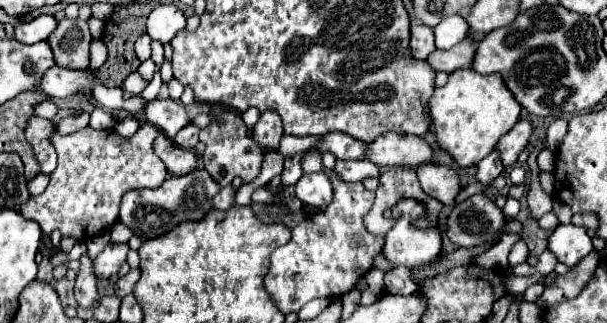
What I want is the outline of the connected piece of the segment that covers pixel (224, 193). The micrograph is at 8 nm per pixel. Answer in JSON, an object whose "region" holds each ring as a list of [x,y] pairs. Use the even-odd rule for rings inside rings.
{"region":[[[233,185],[223,187],[223,189],[221,189],[221,193],[219,193],[219,195],[215,195],[213,207],[215,207],[215,209],[221,209],[221,211],[231,209],[231,207],[235,205],[235,195],[237,195],[237,191],[233,189]]]}

